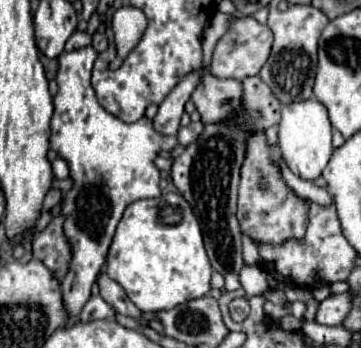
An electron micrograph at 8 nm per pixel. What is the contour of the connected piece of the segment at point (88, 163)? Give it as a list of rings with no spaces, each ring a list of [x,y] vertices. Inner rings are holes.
[[[92,46],[58,56],[58,94],[54,96],[54,116],[50,124],[50,148],[66,160],[72,178],[72,188],[62,194],[60,206],[64,236],[72,252],[68,274],[62,280],[62,294],[72,318],[92,296],[92,284],[106,262],[108,248],[126,206],[142,198],[160,196],[160,170],[154,164],[156,156],[178,144],[176,136],[158,134],[146,116],[126,124],[100,106],[90,82],[96,58],[98,54]]]

